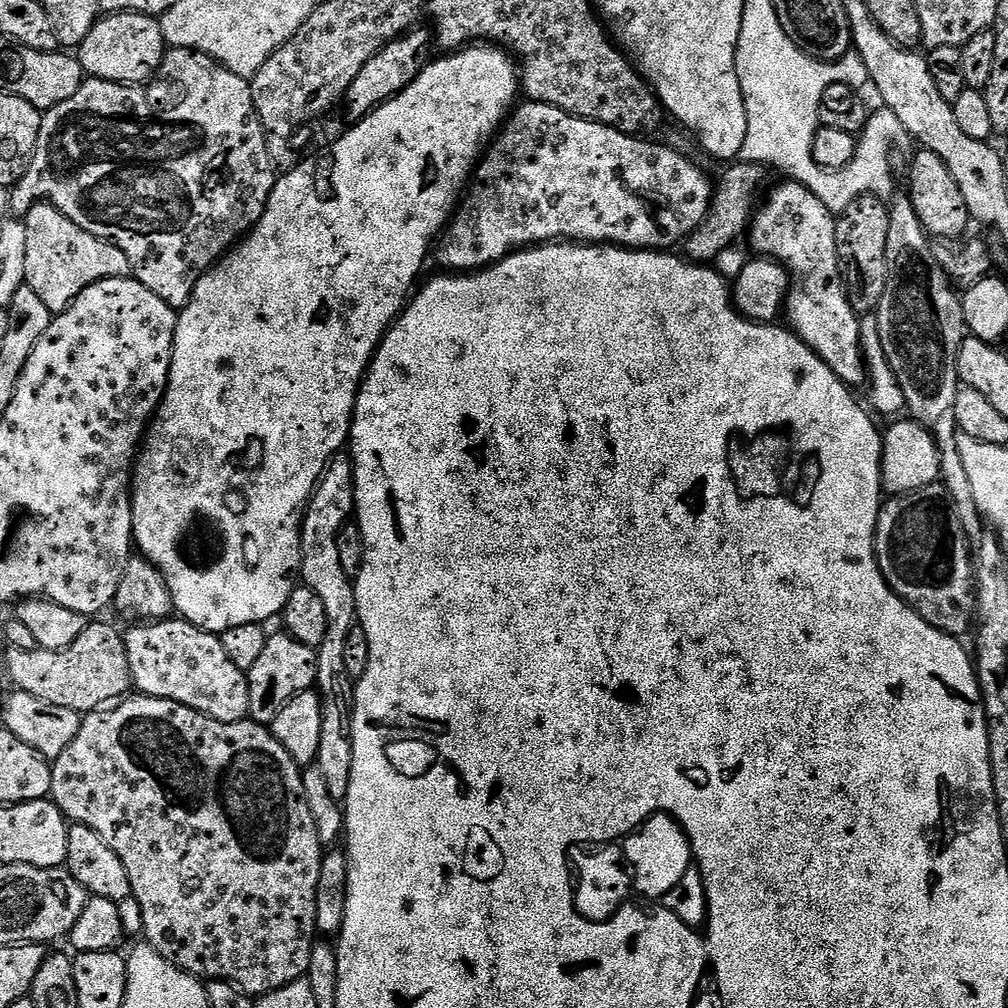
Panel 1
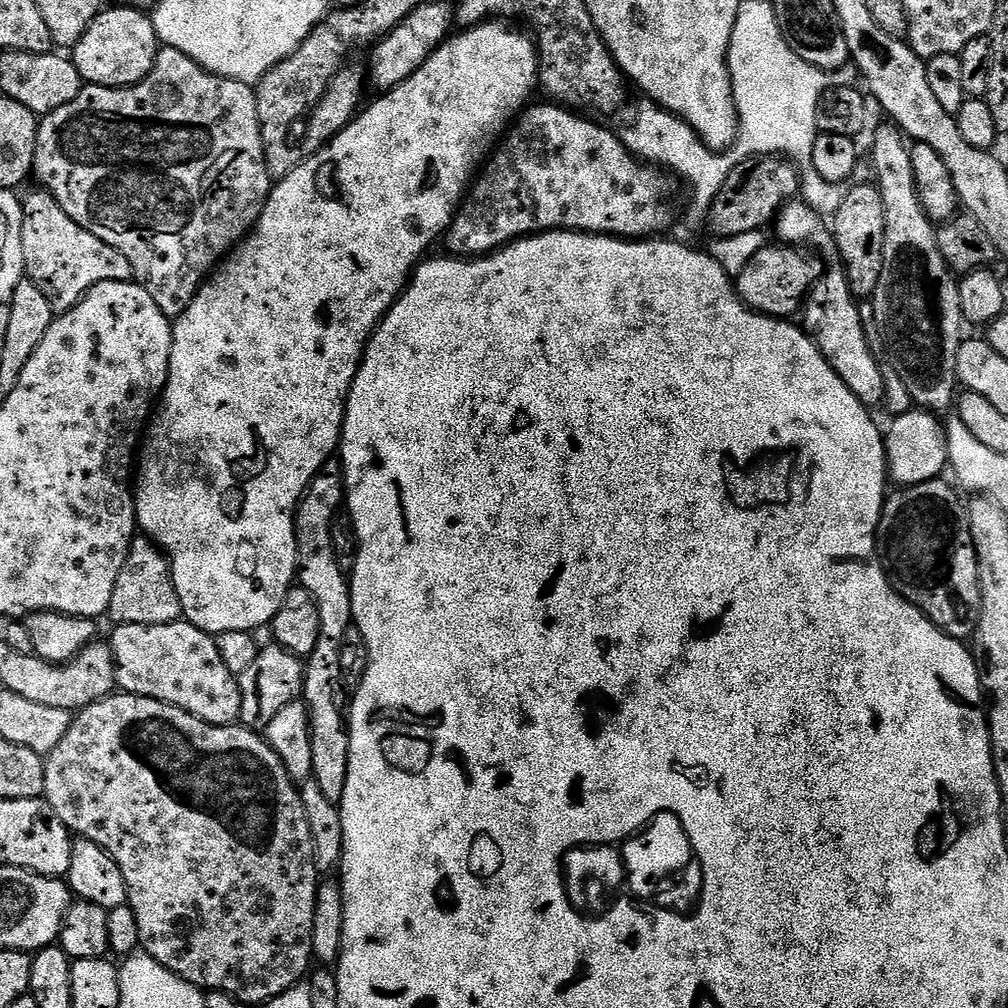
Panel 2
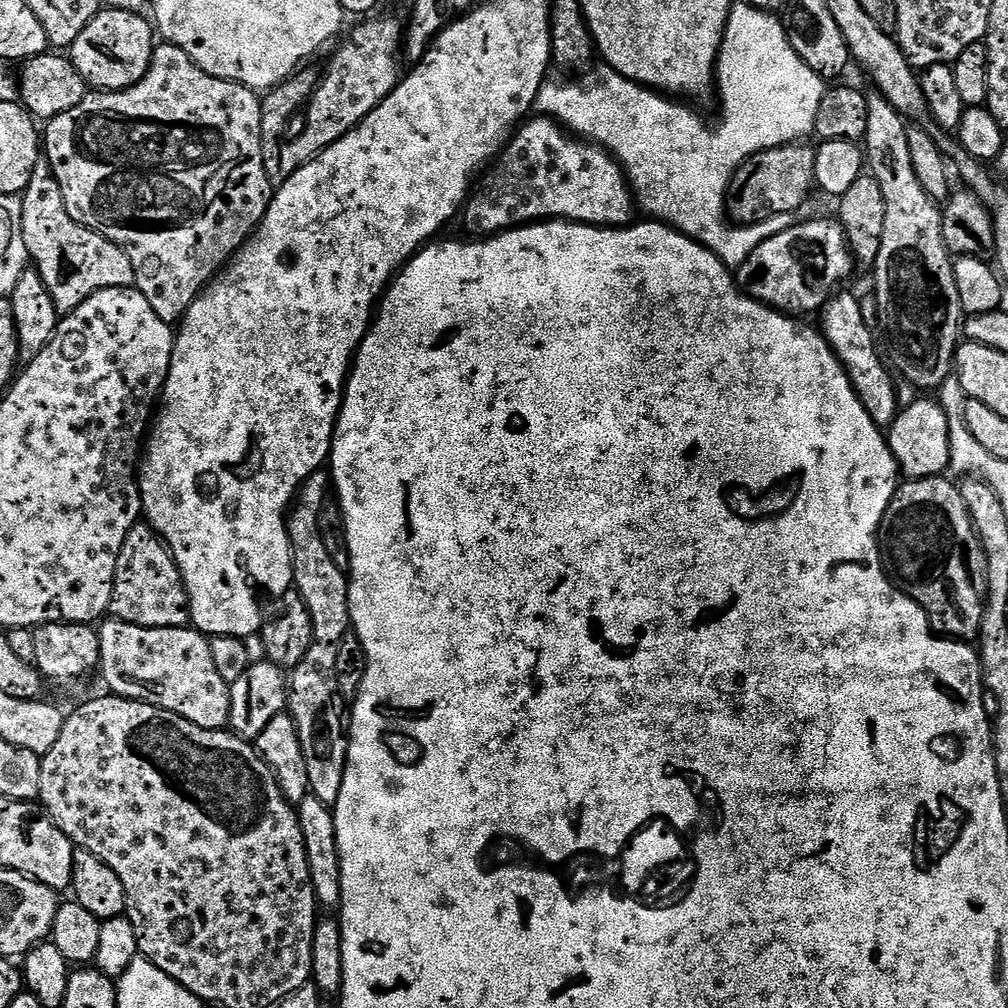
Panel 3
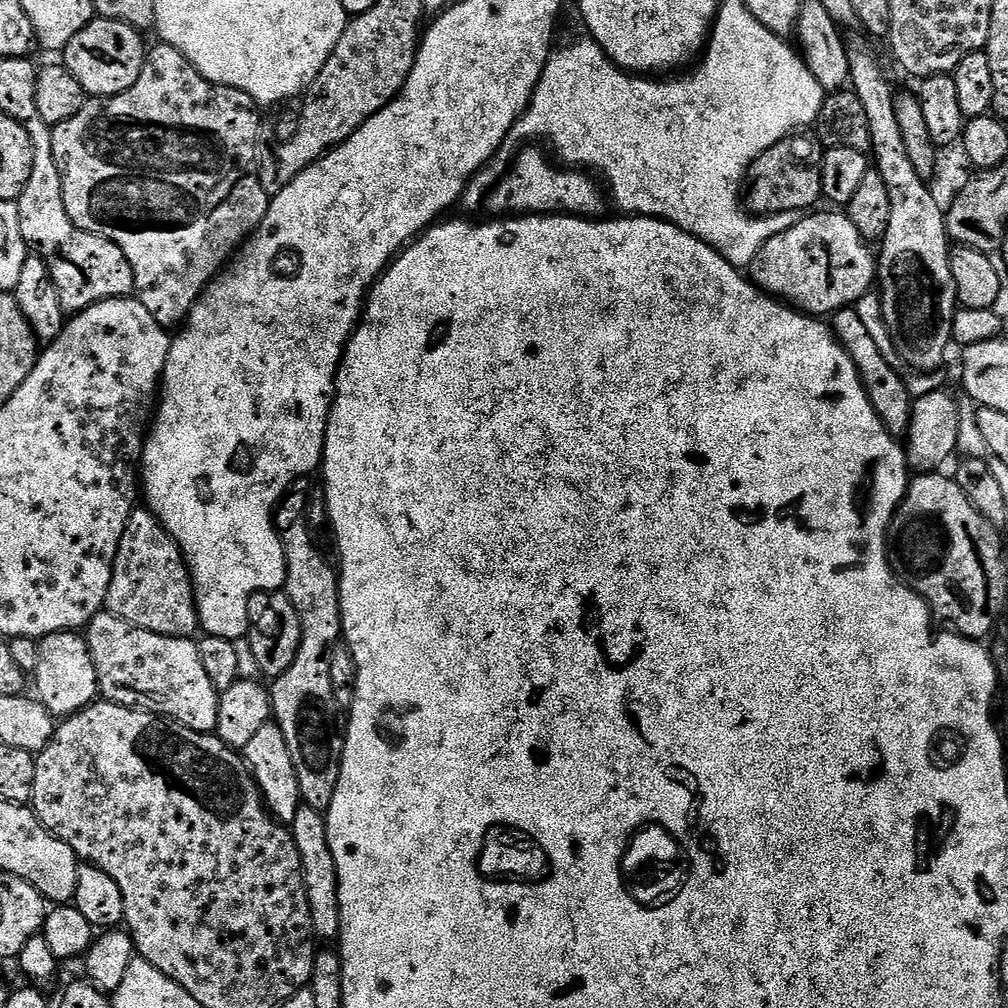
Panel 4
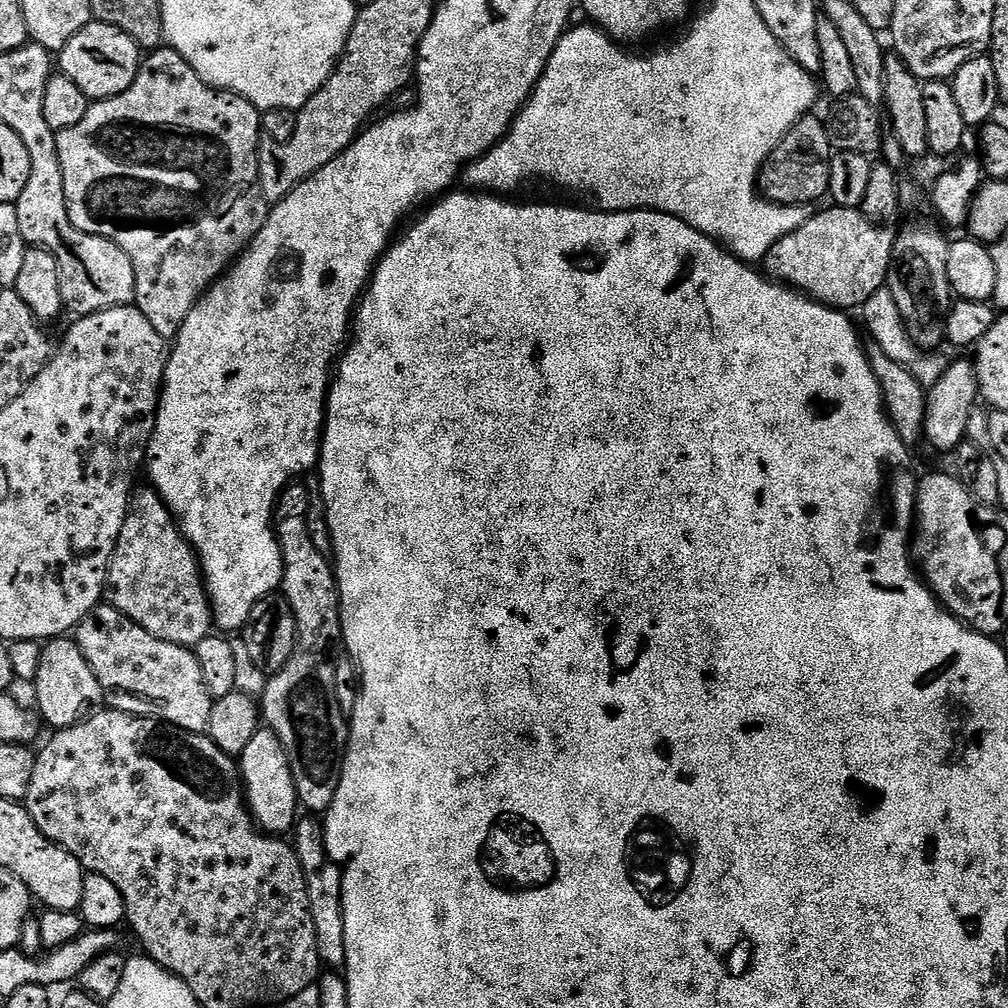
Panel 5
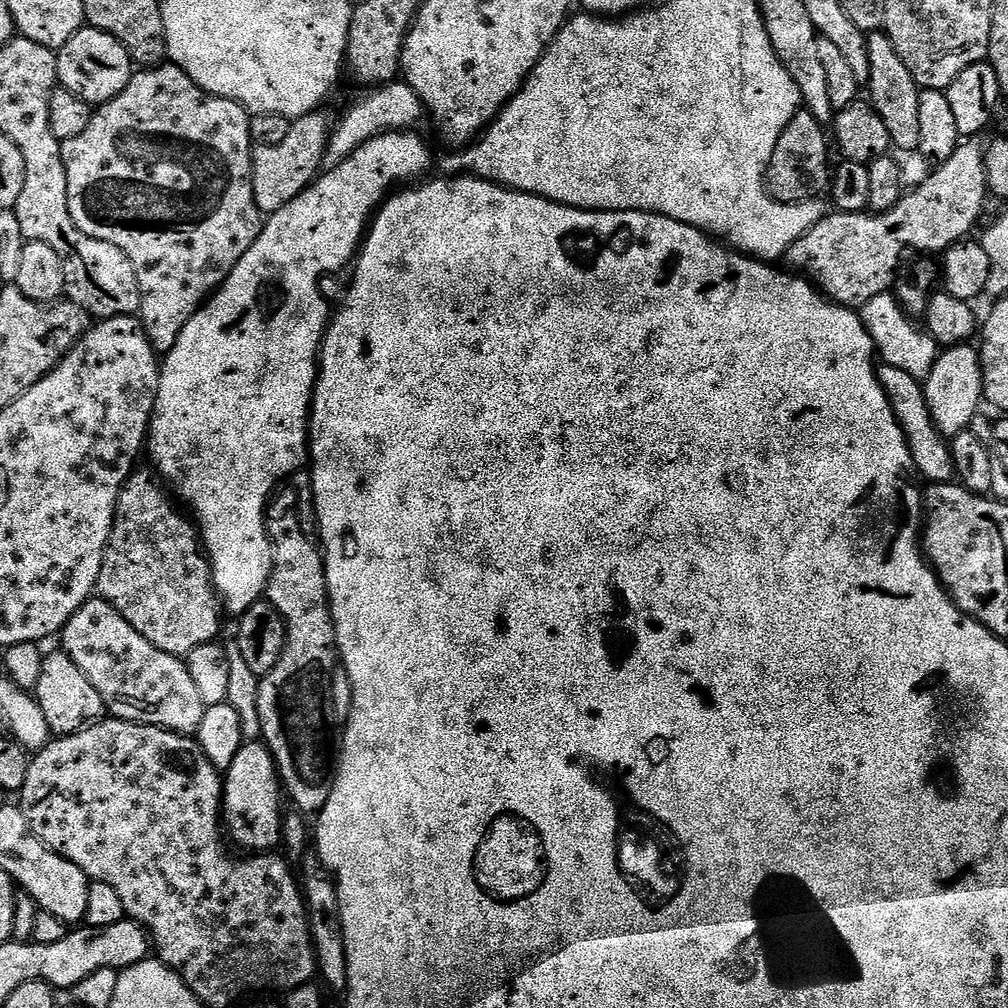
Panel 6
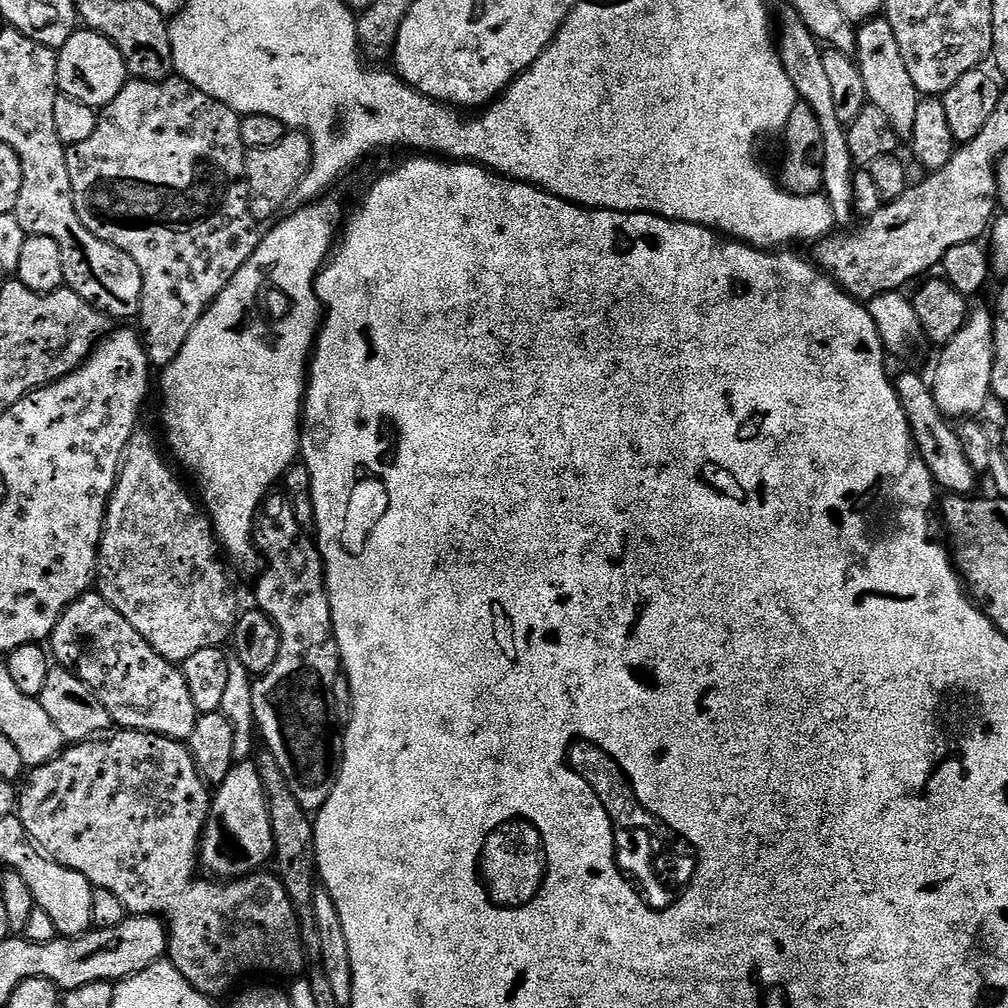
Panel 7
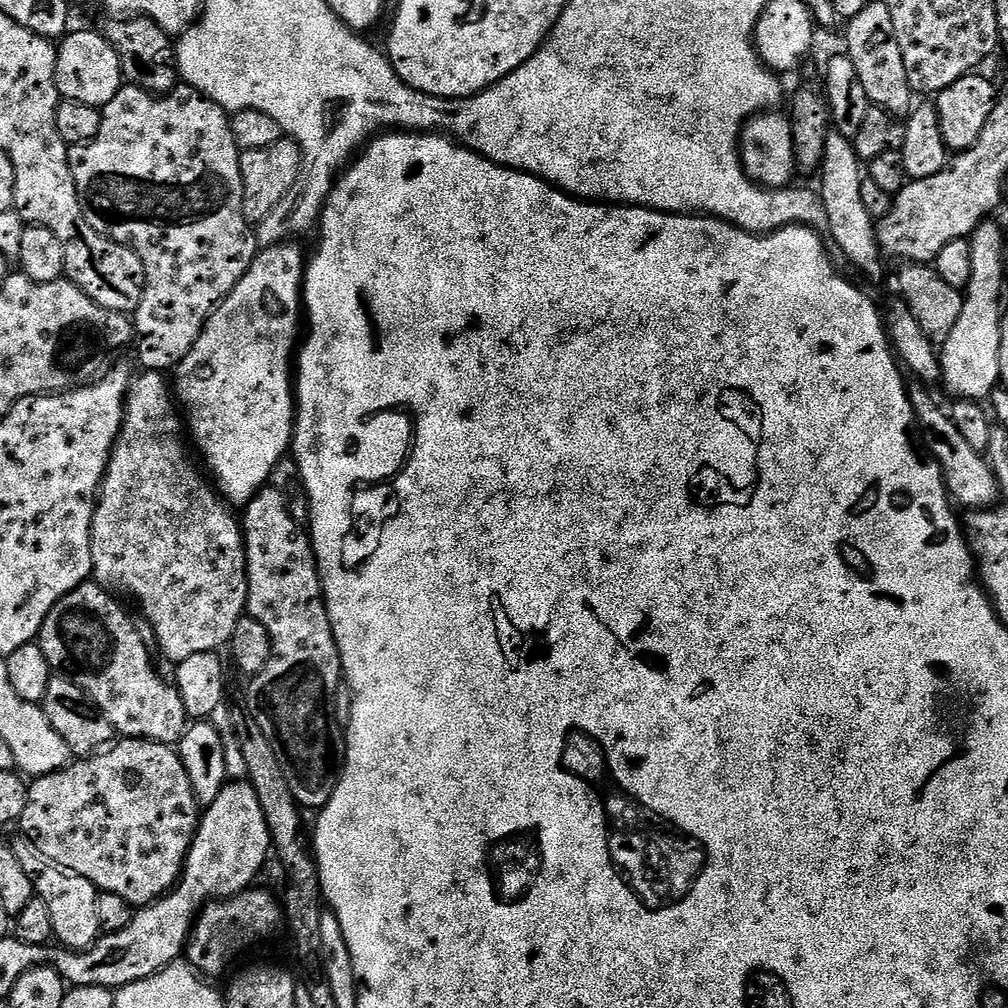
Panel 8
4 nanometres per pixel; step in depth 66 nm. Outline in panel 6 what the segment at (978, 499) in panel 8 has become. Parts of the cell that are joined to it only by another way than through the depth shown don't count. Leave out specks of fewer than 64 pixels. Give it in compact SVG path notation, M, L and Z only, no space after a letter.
M884 364L879 369L878 375L880 385L884 387L884 393L888 395L888 401L894 410L896 420L900 423L900 429L904 431L908 448L912 451L917 473L923 479L925 476L932 484L949 483L957 475L954 453L949 441L936 429L923 383L910 374L906 374L906 370L898 370L898 366L889 364Z

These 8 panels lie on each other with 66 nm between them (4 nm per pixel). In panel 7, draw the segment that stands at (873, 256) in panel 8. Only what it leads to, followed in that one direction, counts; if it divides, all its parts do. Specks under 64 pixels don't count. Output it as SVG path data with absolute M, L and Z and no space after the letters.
M785 10L780 16L780 28L784 33L778 36L778 62L783 75L793 82L797 97L805 104L810 105L821 123L823 138L823 193L834 209L837 225L846 226L854 218L853 178L856 165L850 154L850 146L846 126L839 122L835 113L831 83L828 81L826 70L823 67L823 49L821 41L802 22L798 13Z

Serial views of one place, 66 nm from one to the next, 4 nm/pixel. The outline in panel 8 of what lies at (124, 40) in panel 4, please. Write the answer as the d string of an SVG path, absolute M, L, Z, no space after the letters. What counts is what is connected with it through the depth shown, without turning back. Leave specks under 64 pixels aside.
M69 31L56 50L56 89L61 97L103 109L125 83L114 46L99 31Z

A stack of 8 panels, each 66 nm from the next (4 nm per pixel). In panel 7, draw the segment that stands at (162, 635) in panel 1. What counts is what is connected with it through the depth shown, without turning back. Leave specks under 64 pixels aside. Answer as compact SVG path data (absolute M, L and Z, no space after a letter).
M89 590L79 596L58 618L50 637L50 656L57 665L71 666L78 678L90 686L92 693L104 703L104 708L112 716L113 725L124 730L153 732L168 736L172 740L188 741L194 734L196 717L194 698L190 696L190 686L186 684L183 671L166 658L162 658L146 642L146 638L99 591Z

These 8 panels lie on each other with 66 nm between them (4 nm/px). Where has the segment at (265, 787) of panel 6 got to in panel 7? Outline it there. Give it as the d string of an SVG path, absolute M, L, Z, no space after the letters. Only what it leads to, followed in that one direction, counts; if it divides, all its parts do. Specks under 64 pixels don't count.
M233 763L230 774L215 789L212 796L212 808L208 812L208 825L200 841L199 863L209 868L211 875L216 878L239 878L259 872L264 864L273 859L276 847L272 833L272 813L268 810L268 794L264 786L263 775L255 763Z

